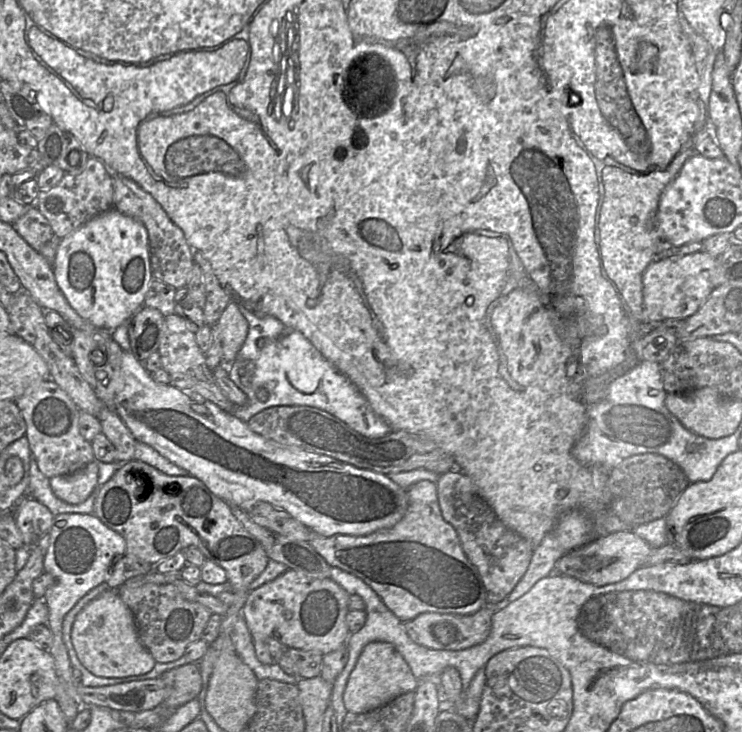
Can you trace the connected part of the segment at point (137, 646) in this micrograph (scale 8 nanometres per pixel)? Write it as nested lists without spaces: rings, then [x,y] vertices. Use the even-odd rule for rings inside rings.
[[[115,588],[91,600],[75,617],[71,640],[80,662],[92,674],[124,678],[150,672],[156,661],[141,643],[134,616]]]

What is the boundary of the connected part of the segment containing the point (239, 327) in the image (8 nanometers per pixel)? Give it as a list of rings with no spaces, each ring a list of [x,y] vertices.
[[[229,303],[217,324],[223,346],[223,363],[233,363],[243,346],[248,333],[248,322],[239,310],[238,304]]]

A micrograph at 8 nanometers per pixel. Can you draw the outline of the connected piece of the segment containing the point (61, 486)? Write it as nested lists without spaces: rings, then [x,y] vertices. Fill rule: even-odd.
[[[94,460],[74,473],[50,478],[50,486],[55,496],[73,505],[88,499],[93,491],[99,488],[98,463],[99,461]]]

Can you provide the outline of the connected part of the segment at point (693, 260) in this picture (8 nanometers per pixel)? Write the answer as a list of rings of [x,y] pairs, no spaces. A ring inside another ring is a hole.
[[[702,250],[652,261],[642,275],[645,326],[656,325],[665,320],[687,319],[696,313],[715,288],[713,273],[716,265],[717,259]]]

